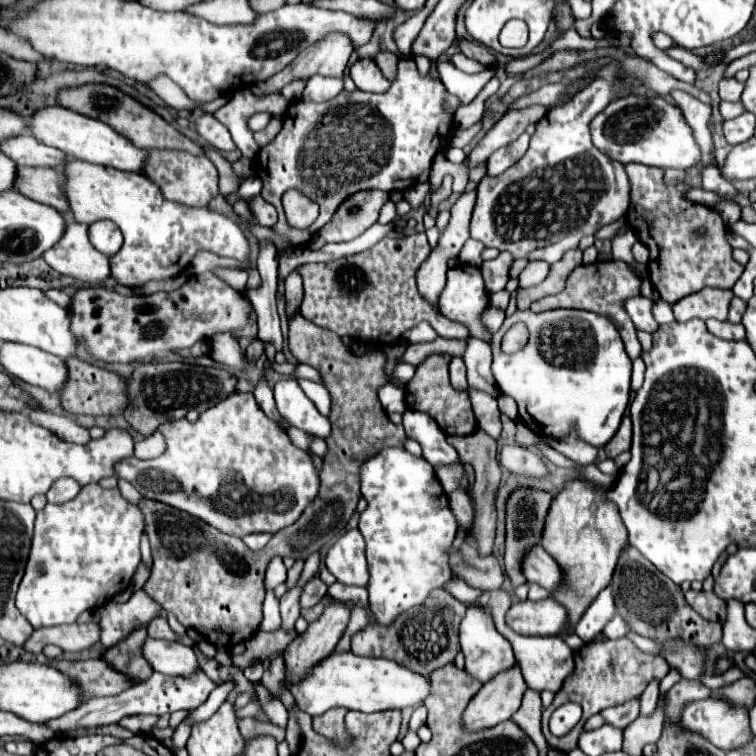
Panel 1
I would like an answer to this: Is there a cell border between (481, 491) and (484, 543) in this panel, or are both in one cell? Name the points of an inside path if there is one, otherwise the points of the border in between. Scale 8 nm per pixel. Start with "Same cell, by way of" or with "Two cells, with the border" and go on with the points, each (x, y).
Same cell, by way of (485, 517)

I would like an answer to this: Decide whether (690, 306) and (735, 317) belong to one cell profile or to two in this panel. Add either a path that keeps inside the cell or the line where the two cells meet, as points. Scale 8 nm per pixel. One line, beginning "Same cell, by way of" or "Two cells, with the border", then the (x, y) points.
Two cells, with the border (727, 320), (728, 310), (734, 296)

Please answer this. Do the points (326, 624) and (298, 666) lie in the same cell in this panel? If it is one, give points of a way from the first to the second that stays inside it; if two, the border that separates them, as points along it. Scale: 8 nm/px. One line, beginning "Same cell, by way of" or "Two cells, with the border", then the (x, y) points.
Same cell, by way of (314, 644)

